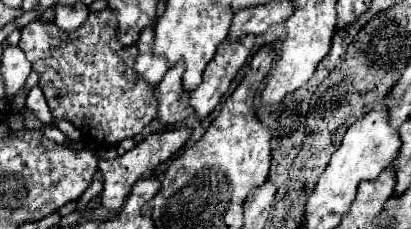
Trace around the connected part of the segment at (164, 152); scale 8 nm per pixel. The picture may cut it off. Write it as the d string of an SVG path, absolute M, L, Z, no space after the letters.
M176 127L176 129L152 133L144 141L140 141L132 151L126 151L124 155L120 155L116 159L110 159L110 161L98 159L98 169L104 173L104 191L100 195L102 207L106 207L110 211L118 211L124 205L124 199L128 197L128 193L132 191L132 185L146 173L154 171L160 163L164 163L172 155L176 155L176 151L182 149L184 143L190 139L190 133L192 133L192 129L188 129L188 127Z

